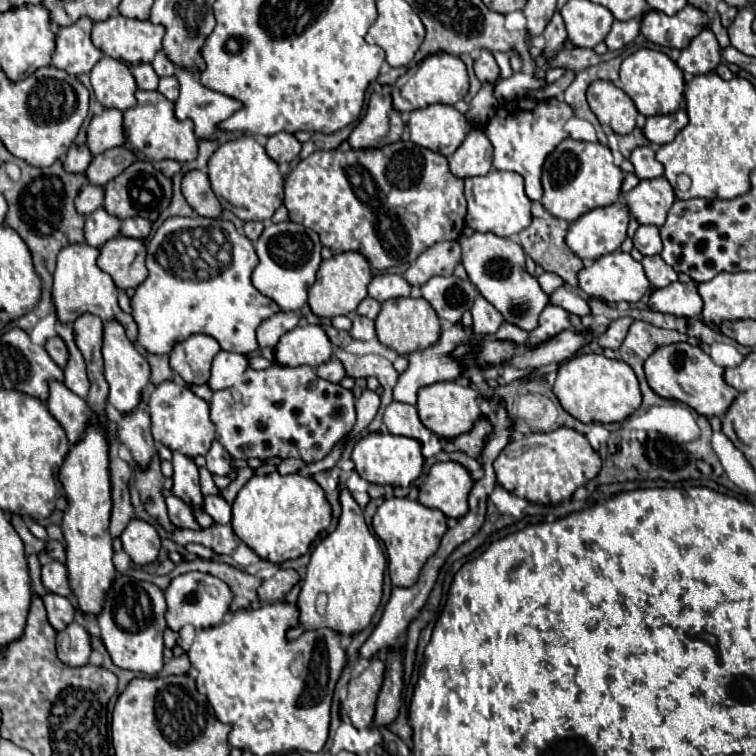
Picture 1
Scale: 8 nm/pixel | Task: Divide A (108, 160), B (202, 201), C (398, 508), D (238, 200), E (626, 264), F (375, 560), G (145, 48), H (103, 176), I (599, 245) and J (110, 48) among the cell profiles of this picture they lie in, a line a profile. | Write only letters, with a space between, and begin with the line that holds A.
A H
B
C
D
E
F
G J
I

